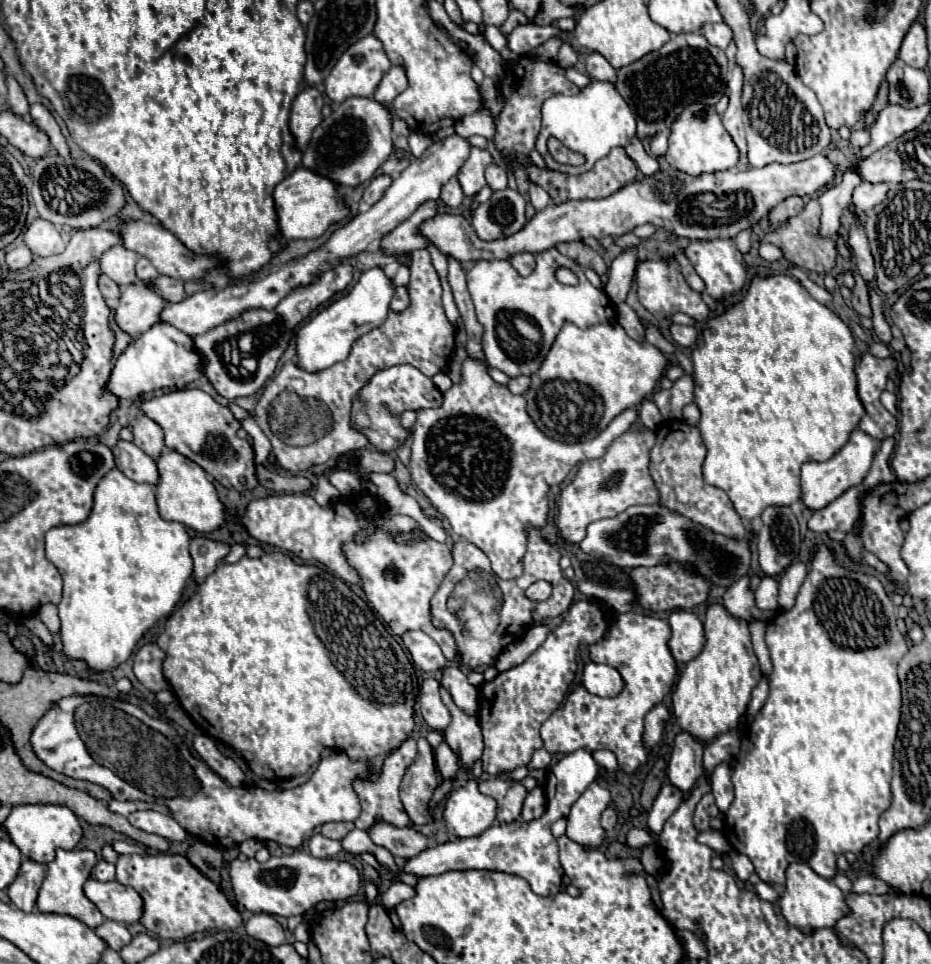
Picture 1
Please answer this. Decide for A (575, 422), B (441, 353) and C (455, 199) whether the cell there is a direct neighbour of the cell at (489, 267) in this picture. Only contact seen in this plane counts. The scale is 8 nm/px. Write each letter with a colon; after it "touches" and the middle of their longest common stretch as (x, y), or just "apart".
A: touches (561, 329)
B: apart
C: apart

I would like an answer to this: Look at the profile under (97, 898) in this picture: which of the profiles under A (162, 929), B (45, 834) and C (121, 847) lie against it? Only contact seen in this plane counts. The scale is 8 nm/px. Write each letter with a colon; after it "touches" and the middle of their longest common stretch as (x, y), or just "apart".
A: touches (136, 891)
B: apart
C: apart

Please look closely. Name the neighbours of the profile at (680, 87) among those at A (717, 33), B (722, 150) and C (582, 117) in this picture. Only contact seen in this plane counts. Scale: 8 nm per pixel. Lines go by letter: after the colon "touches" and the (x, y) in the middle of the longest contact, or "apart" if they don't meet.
A: touches (709, 42)
B: touches (688, 106)
C: touches (627, 106)

